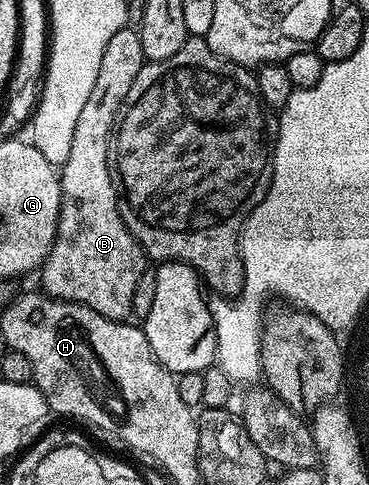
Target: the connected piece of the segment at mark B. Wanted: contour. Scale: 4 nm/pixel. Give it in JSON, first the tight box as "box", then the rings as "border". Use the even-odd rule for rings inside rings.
{"box":[40,28,148,321],"border":[[[137,28],[121,29],[108,39],[96,83],[92,83],[92,91],[76,119],[76,131],[72,131],[72,151],[68,151],[68,159],[60,166],[62,202],[58,230],[40,266],[41,288],[51,298],[92,307],[92,311],[113,321],[129,318],[138,293],[138,280],[148,264],[142,246],[128,231],[126,218],[118,209],[120,193],[112,172],[111,153],[118,113],[128,87],[132,87],[146,62]]]}

